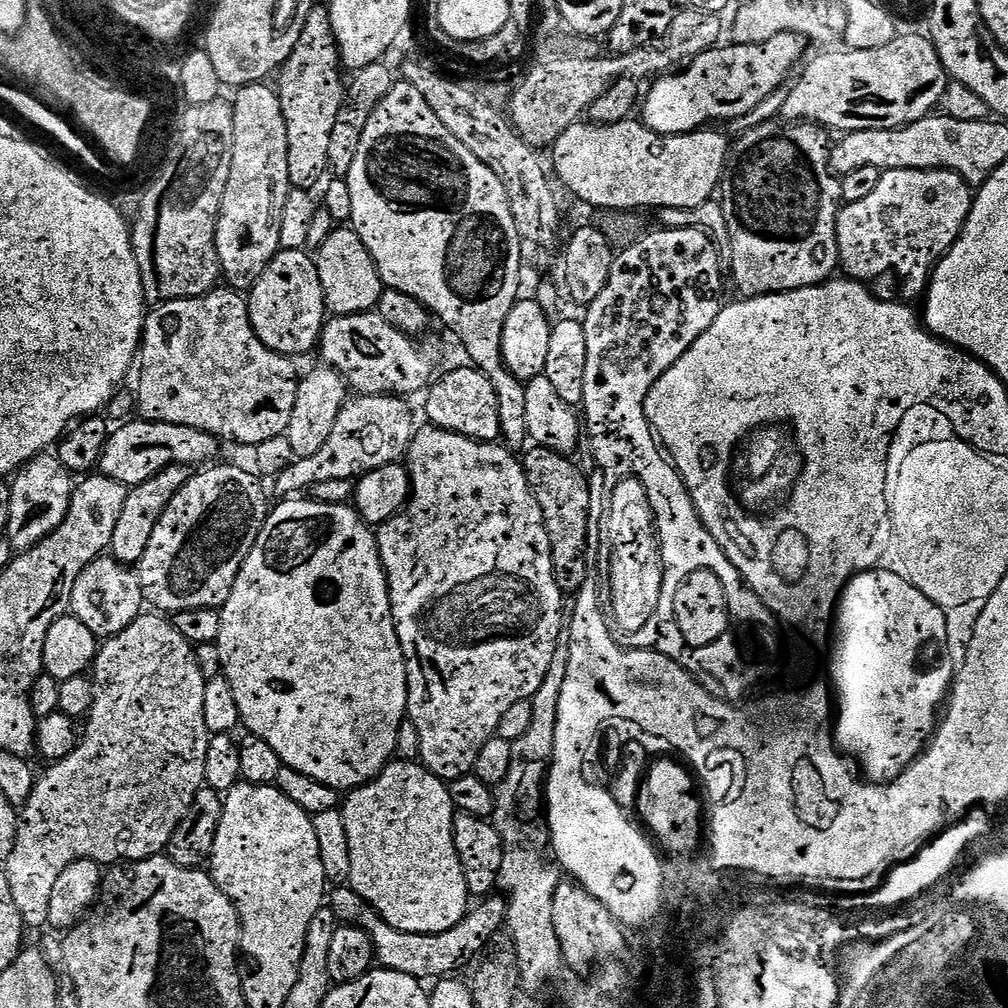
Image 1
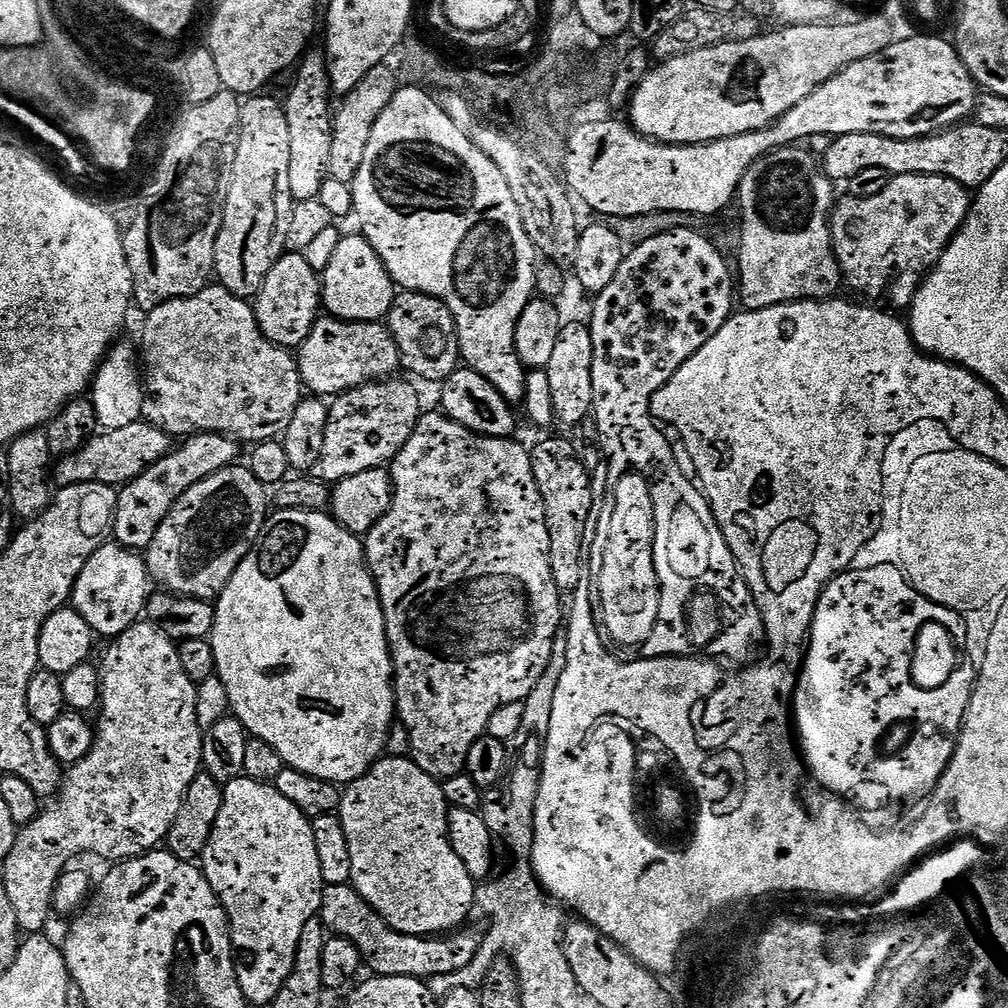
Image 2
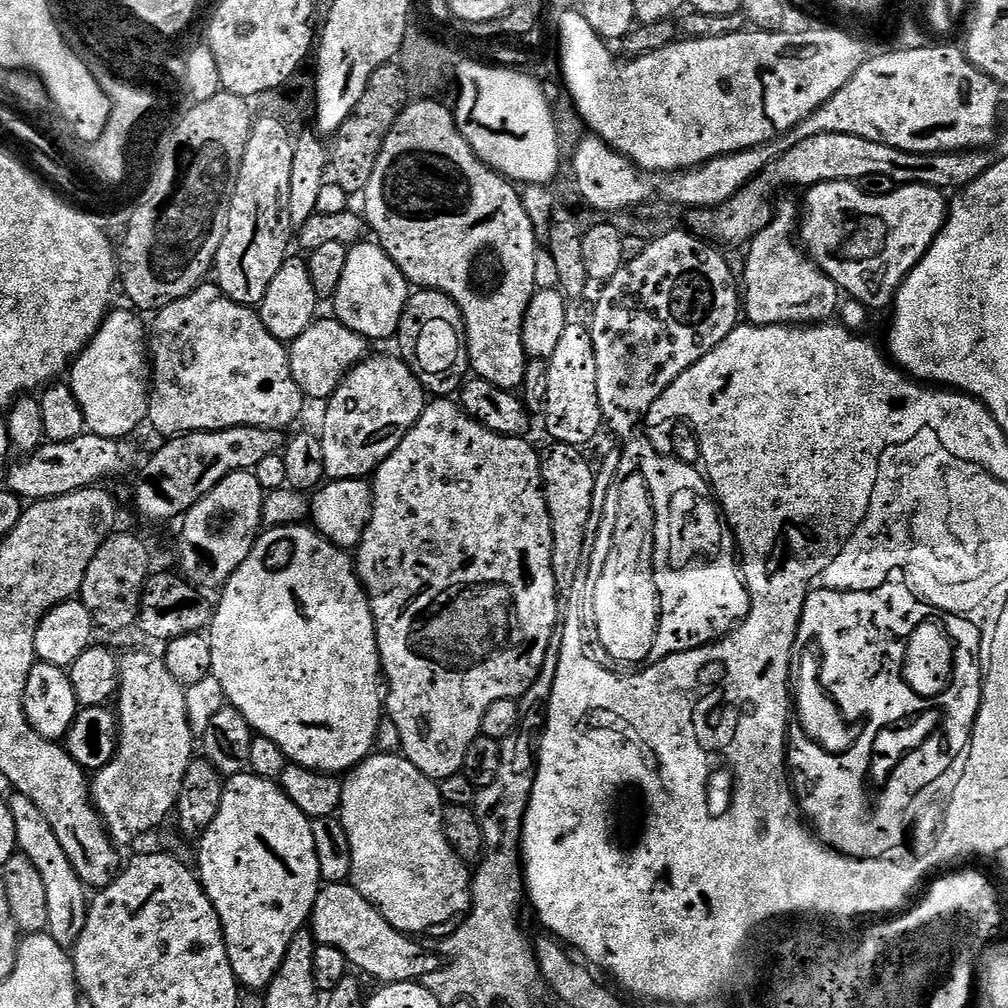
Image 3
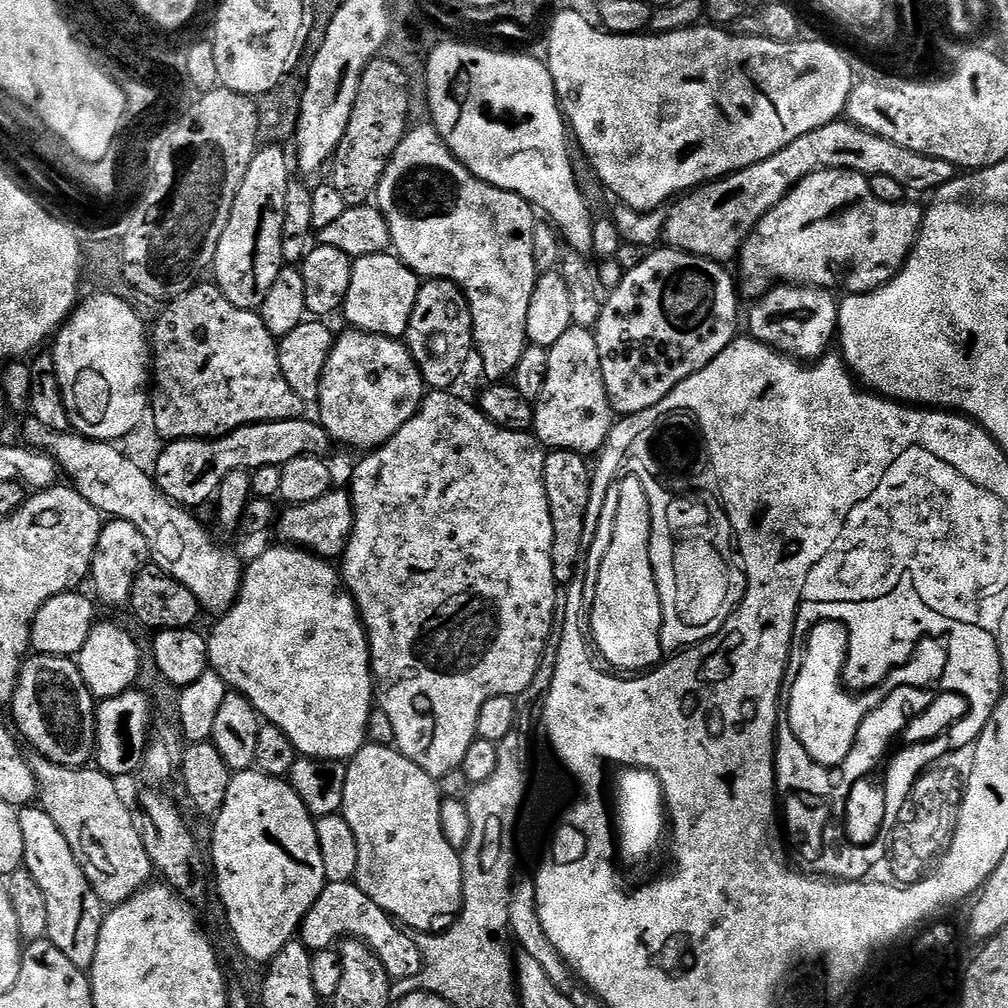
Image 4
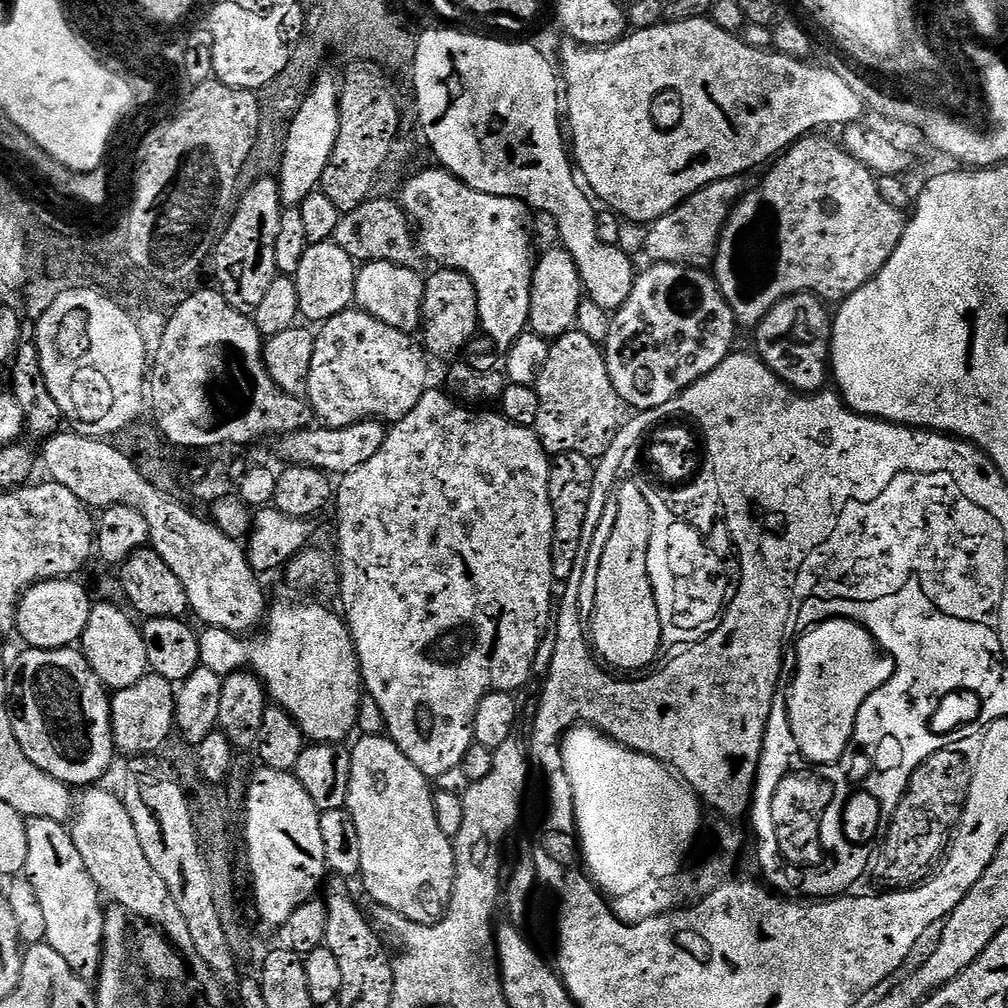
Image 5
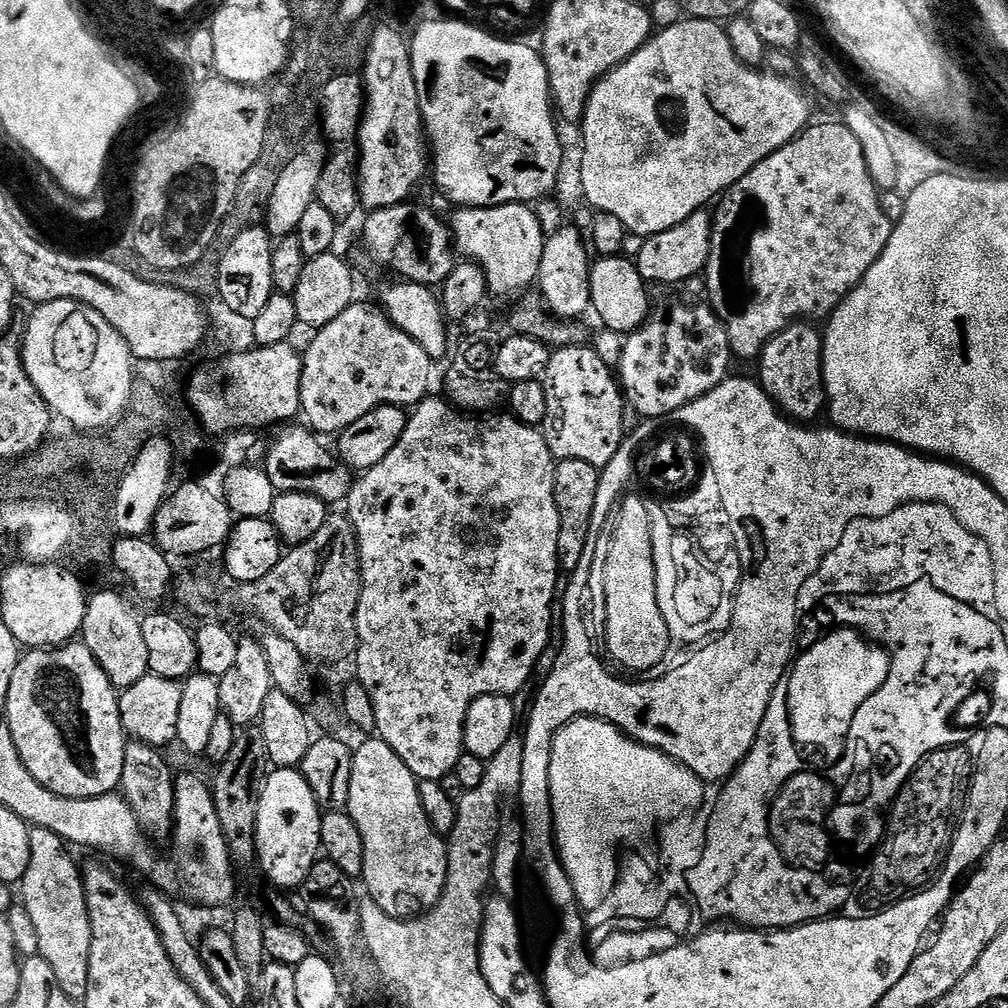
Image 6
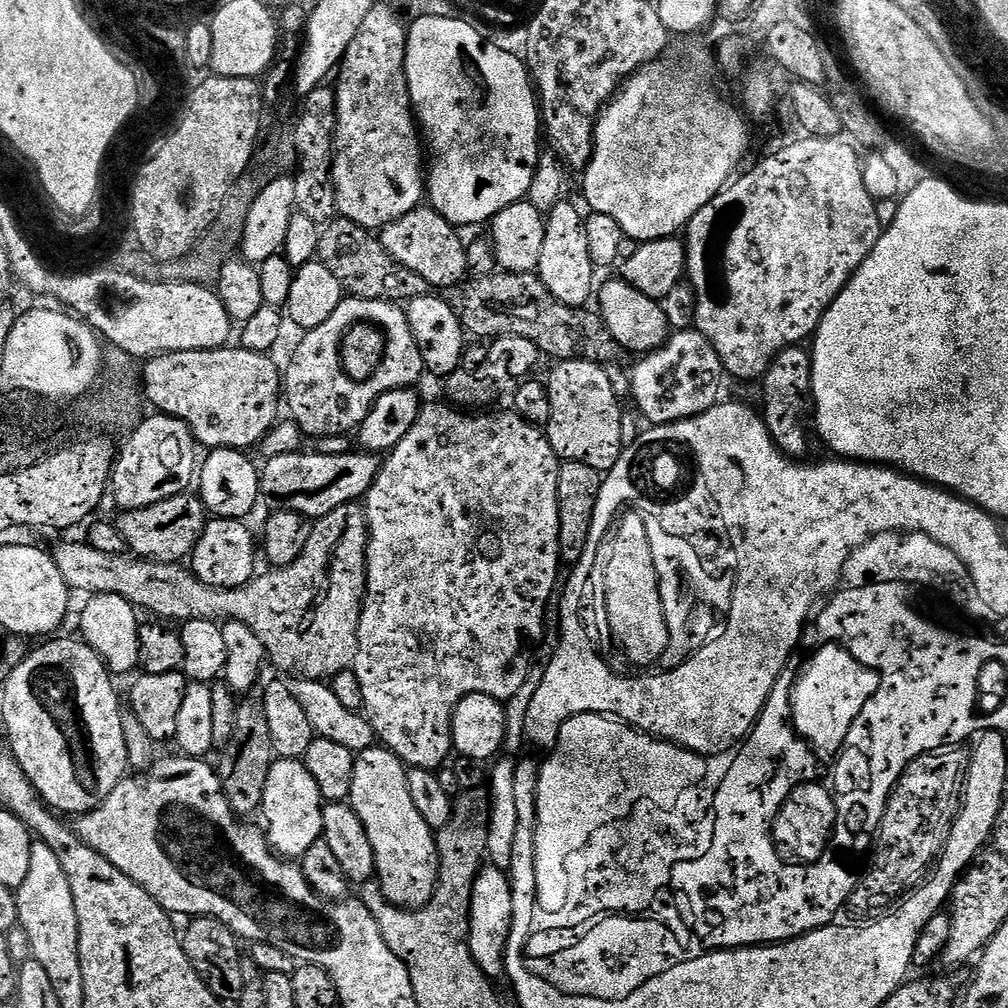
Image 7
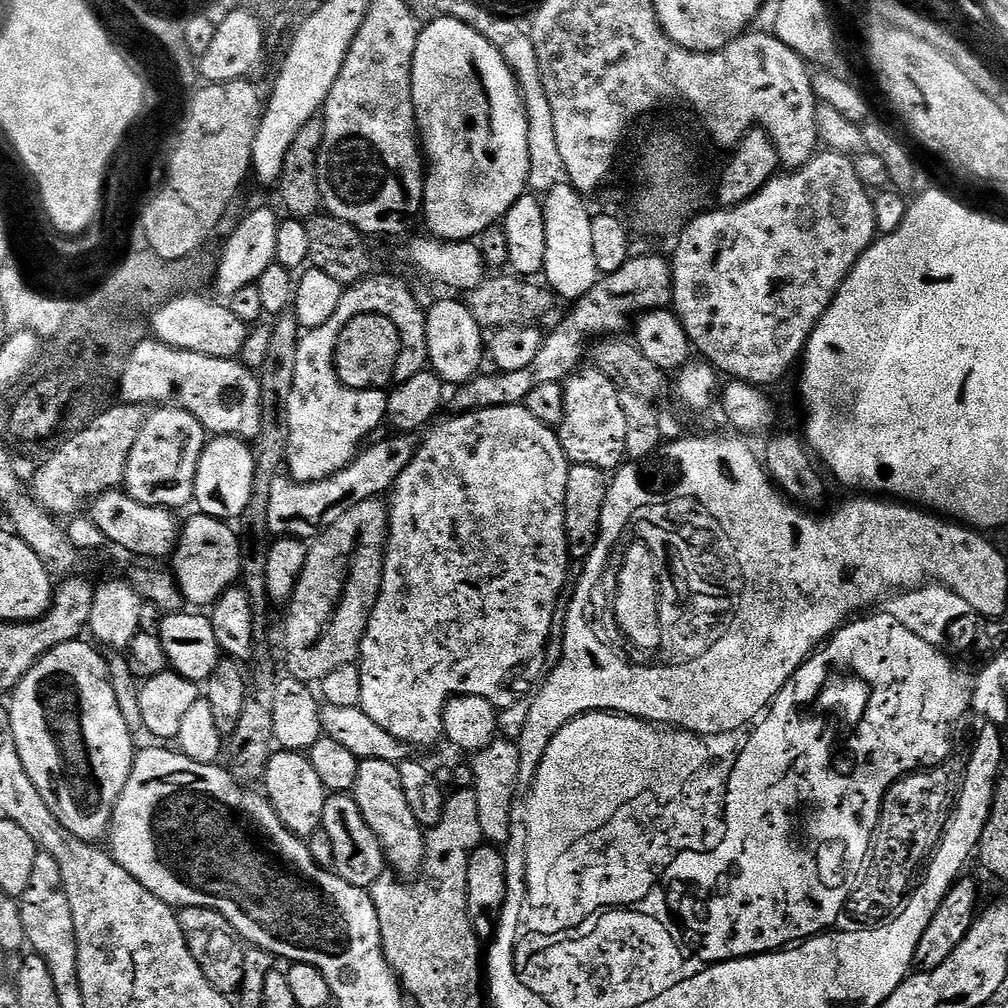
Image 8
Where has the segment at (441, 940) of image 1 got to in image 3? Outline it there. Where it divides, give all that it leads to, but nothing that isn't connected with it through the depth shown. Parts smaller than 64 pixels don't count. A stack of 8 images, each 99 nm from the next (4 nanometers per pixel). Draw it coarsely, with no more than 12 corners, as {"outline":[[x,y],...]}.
{"outline":[[348,882],[321,887],[317,944],[381,985],[420,982],[442,961],[390,926]]}

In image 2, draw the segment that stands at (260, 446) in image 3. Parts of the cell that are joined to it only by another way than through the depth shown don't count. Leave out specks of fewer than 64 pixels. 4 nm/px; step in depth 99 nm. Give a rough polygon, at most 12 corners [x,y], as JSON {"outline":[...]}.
{"outline":[[198,432],[119,489],[115,543],[147,550],[166,514],[241,445]]}

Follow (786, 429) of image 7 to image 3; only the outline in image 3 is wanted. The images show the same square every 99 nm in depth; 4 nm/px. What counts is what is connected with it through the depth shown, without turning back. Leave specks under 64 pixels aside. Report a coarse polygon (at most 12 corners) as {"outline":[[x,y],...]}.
{"outline":[[797,201],[747,245],[747,323],[837,315],[840,287],[801,251]]}

